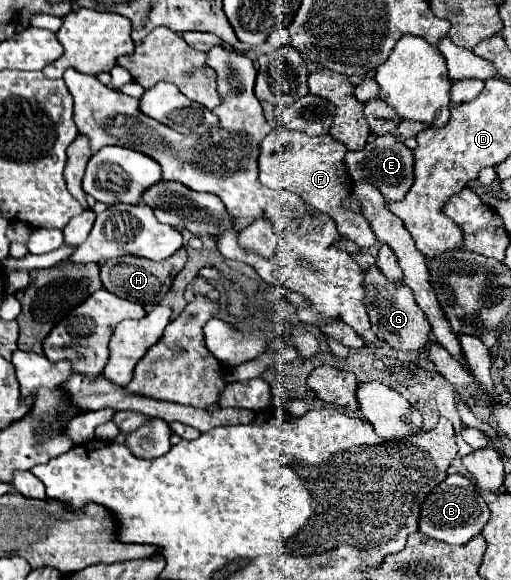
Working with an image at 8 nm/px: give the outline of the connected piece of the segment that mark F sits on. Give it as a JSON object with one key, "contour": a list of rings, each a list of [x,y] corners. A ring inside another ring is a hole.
{"contour":[[[275,127],[261,141],[259,181],[269,189],[285,189],[299,195],[307,205],[311,205],[319,213],[329,215],[335,221],[337,231],[345,239],[357,243],[359,247],[371,247],[377,243],[377,237],[371,231],[367,219],[343,205],[349,199],[349,193],[353,187],[353,181],[343,163],[345,153],[347,153],[347,147],[341,145],[331,135],[311,137],[305,133],[293,133],[289,129]]]}

